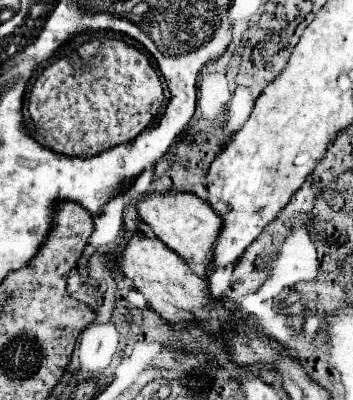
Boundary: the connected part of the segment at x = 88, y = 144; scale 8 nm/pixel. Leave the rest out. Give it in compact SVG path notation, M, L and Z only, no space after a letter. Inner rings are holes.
M94 38L42 70L30 90L28 112L48 148L84 158L136 138L162 102L160 76L144 52L122 40Z

